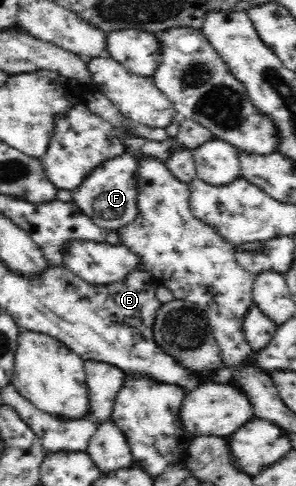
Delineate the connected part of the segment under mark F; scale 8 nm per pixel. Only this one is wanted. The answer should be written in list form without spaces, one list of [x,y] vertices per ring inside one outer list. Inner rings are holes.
[[[125,152],[105,160],[88,173],[71,194],[79,210],[97,226],[117,231],[137,216],[137,159]]]

